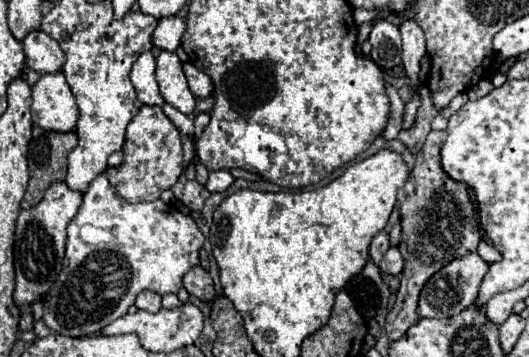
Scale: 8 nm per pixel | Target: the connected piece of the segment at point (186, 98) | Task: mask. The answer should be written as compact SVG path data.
M162 51L156 57L156 79L158 79L160 93L166 103L170 103L172 107L176 107L178 111L182 111L186 115L190 115L194 111L196 97L192 95L192 91L186 83L182 63L176 53Z

